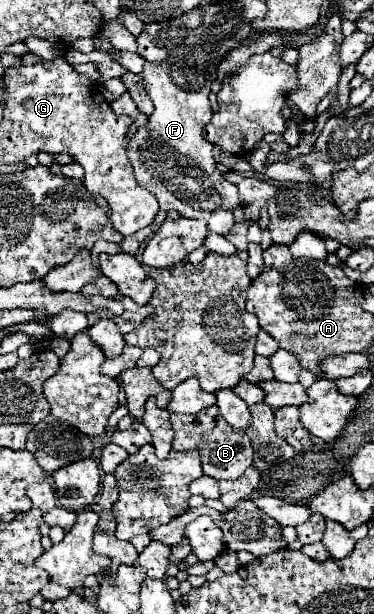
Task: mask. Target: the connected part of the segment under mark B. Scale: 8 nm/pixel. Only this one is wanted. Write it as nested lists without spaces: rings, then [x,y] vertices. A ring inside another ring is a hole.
[[[207,407],[207,411],[199,411],[195,415],[171,413],[171,427],[175,431],[173,449],[197,449],[201,453],[203,473],[213,479],[237,479],[243,475],[247,467],[253,465],[253,447],[245,433],[237,433],[225,417],[219,413],[219,407]]]

